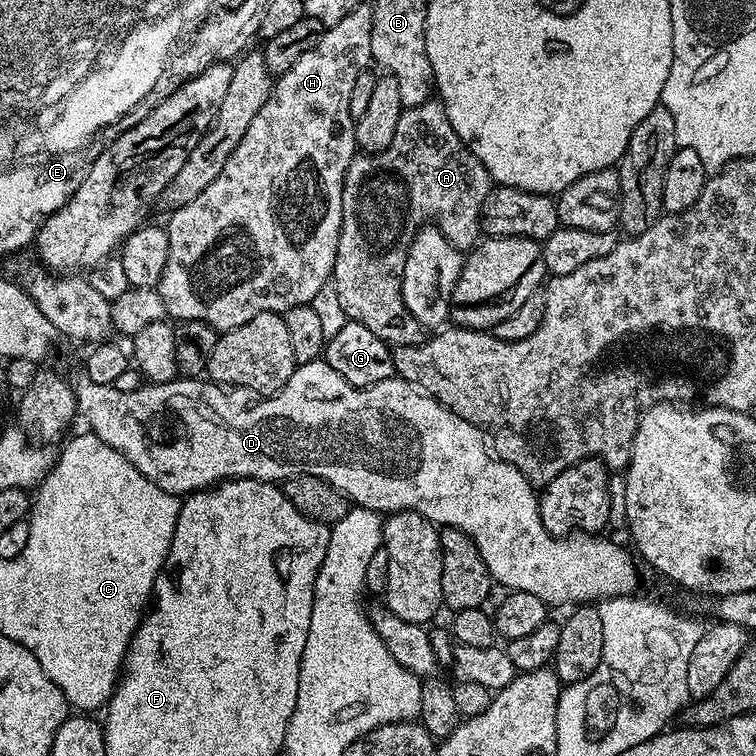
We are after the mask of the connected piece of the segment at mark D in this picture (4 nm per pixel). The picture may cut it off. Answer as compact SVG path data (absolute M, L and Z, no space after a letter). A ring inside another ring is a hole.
M321 358L314 362L297 364L286 386L282 386L277 392L264 395L251 392L249 388L217 384L208 378L175 378L164 384L148 382L136 392L120 392L111 384L95 384L90 382L90 378L86 375L77 376L77 380L74 380L76 407L82 420L84 416L85 422L92 427L89 428L91 435L102 438L102 442L106 442L114 450L121 452L147 480L154 482L172 496L184 498L193 492L211 488L226 480L283 482L291 476L314 475L336 488L357 508L369 508L381 514L391 514L400 512L404 508L411 508L413 512L422 514L437 526L462 530L474 542L474 546L478 546L478 554L482 554L482 562L486 562L488 572L497 585L505 584L505 589L534 594L534 598L542 598L542 602L549 606L555 606L555 604L580 606L585 602L600 602L596 600L604 600L607 596L628 596L636 588L637 561L631 551L628 553L622 545L615 544L612 540L603 540L605 537L600 534L574 532L566 536L552 536L548 533L546 526L542 526L540 501L534 491L534 485L514 465L507 464L505 460L501 460L499 456L490 451L490 444L485 433L470 422L466 422L466 418L458 418L458 414L451 412L445 404L438 403L418 386L401 380L397 375L382 382L374 382L374 386L355 388L353 384L346 382L346 378L342 378L342 374L338 374L338 370L334 370Z

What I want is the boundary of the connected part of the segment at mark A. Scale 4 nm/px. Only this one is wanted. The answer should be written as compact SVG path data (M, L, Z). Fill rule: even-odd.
M430 98L424 104L419 104L413 108L404 108L398 118L398 130L394 130L394 138L390 142L390 146L386 146L386 150L381 152L369 152L353 156L350 166L346 170L346 178L342 186L342 226L338 234L338 250L336 251L336 261L332 267L330 281L330 288L336 291L336 304L345 312L343 315L354 322L362 322L362 326L367 326L373 334L378 334L378 338L382 338L389 346L414 344L423 341L426 336L425 329L406 310L404 299L402 298L402 290L400 289L412 239L415 238L416 231L419 228L425 227L426 222L431 222L450 241L461 242L460 240L464 239L472 240L471 242L479 241L482 236L480 230L482 202L486 202L486 198L492 192L493 187L492 175L488 173L486 166L482 166L482 162L478 162L475 154L464 145L462 138L458 138L454 126L450 126L450 118L439 99Z

